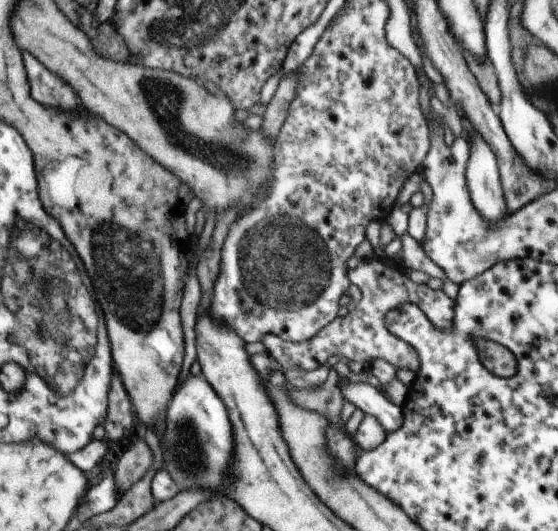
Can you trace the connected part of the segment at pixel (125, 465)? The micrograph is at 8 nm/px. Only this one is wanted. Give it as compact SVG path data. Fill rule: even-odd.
M138 440L134 446L130 446L124 454L118 458L115 481L119 488L119 493L126 492L133 484L136 484L144 472L152 466L152 450L146 446L144 440Z

